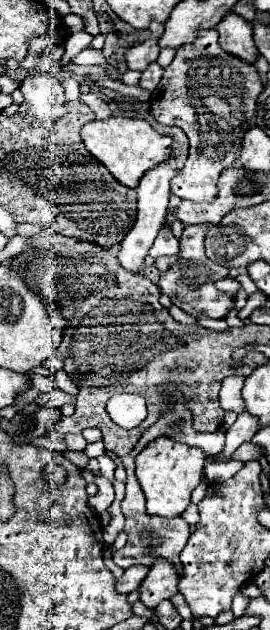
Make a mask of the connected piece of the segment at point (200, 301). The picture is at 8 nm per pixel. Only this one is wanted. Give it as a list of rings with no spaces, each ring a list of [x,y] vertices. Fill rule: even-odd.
[[[188,225],[182,231],[180,237],[180,259],[174,265],[174,269],[168,269],[162,277],[160,277],[160,287],[162,293],[170,295],[174,305],[178,305],[182,311],[198,317],[200,313],[206,313],[212,319],[224,319],[228,315],[228,311],[234,307],[232,297],[226,293],[220,293],[214,287],[214,281],[228,277],[228,269],[222,265],[216,265],[214,261],[210,261],[204,253],[204,237],[206,237],[206,225]]]

